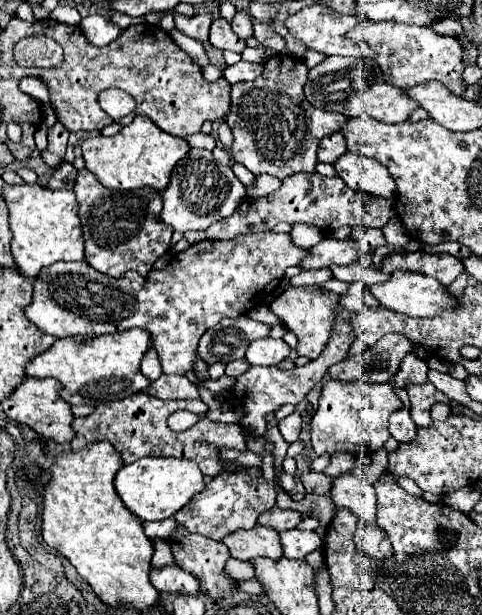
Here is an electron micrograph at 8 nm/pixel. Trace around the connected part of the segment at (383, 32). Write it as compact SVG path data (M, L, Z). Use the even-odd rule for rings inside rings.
M362 19L354 29L348 31L348 39L366 43L374 51L374 59L384 73L384 81L400 89L426 83L426 81L440 81L454 95L462 95L466 89L466 85L462 83L464 65L460 63L462 45L456 37L438 35L430 27L414 27L414 25L394 23L394 21L372 23L368 19Z

